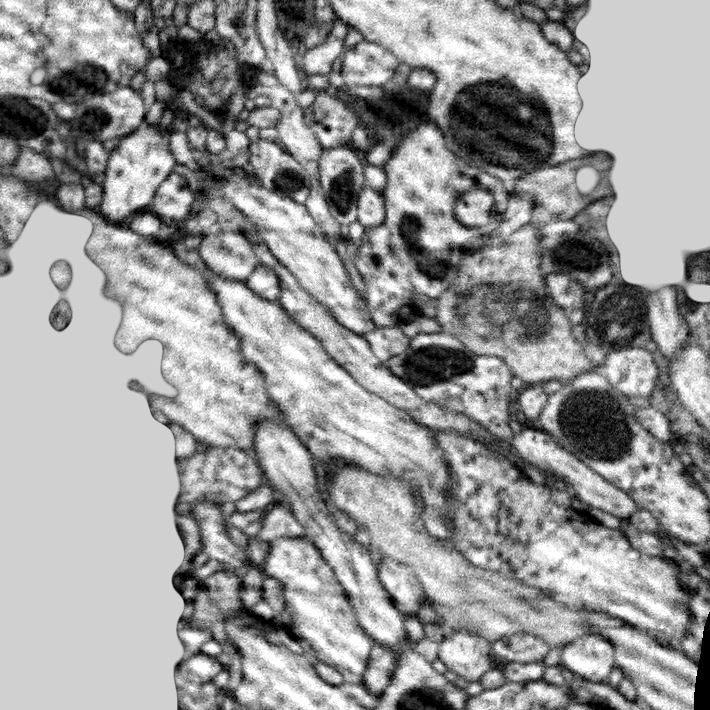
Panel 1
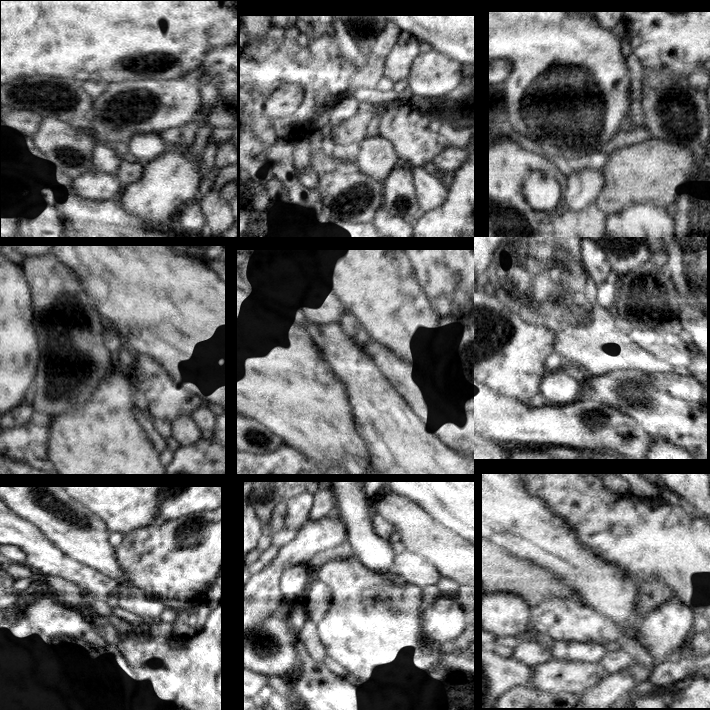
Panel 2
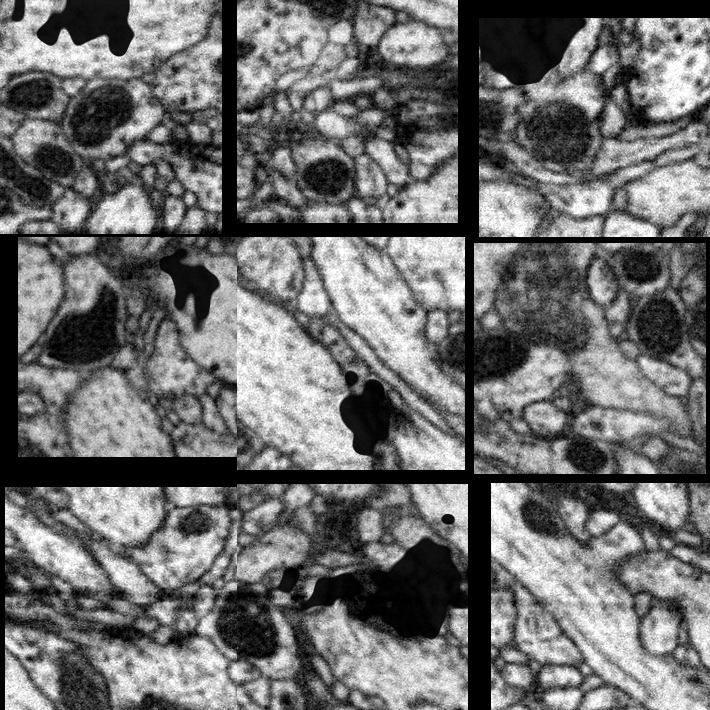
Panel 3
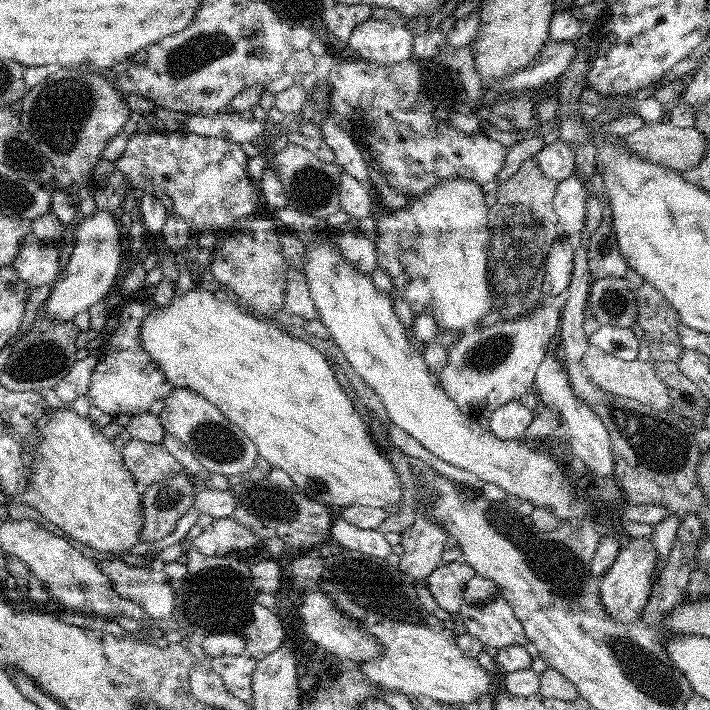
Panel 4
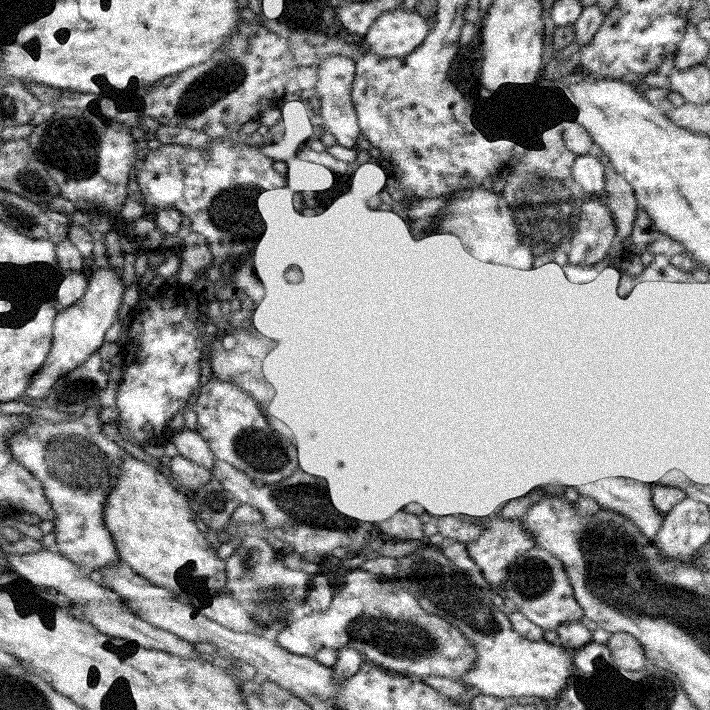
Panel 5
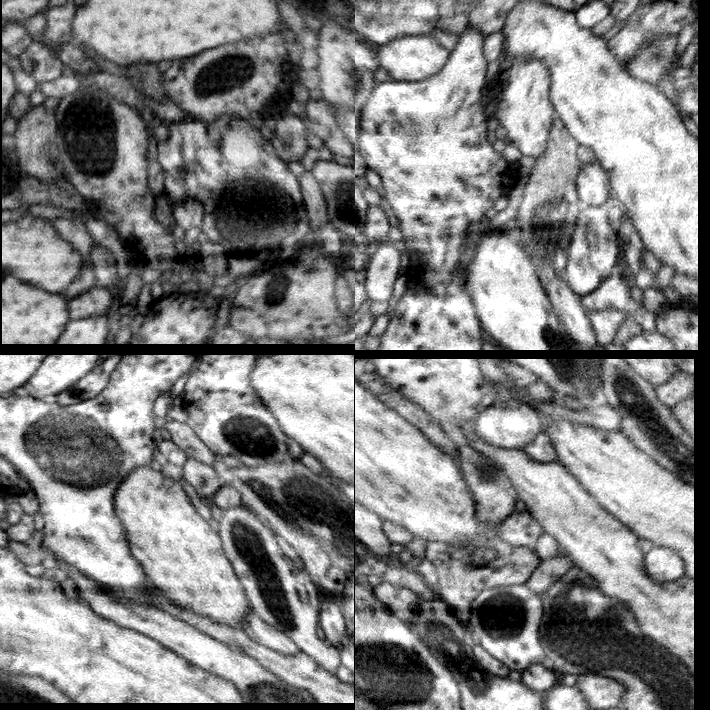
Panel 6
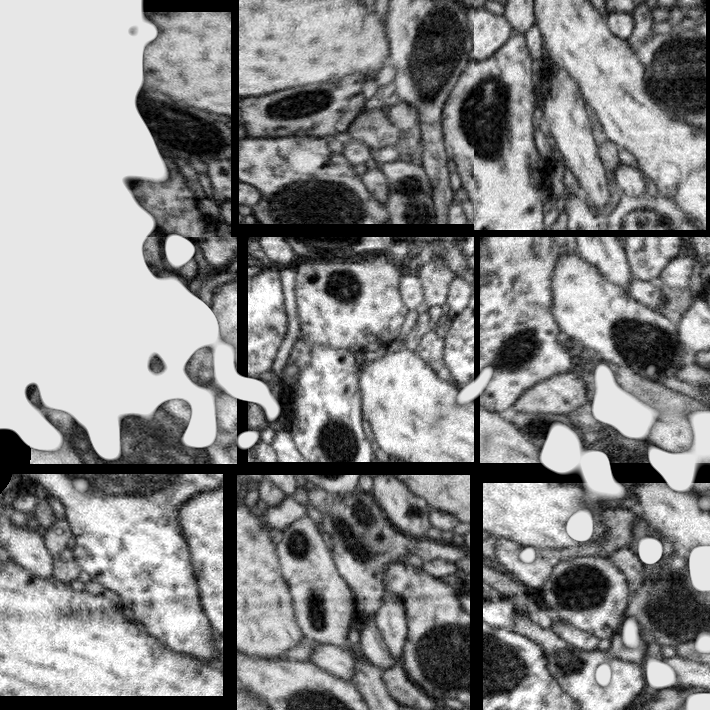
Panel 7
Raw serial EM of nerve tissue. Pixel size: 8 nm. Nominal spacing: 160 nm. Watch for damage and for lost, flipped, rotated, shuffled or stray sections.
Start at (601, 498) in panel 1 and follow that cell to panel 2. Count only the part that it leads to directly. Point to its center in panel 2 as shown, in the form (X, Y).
(586, 424)

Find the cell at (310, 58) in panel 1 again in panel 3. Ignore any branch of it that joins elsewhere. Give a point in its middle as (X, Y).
(371, 22)

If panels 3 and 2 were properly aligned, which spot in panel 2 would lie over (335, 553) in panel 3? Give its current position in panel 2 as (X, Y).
(352, 553)

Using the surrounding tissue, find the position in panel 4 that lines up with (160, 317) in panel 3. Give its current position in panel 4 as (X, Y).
(111, 337)

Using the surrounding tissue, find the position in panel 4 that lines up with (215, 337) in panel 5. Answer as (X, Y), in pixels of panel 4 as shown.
(188, 329)

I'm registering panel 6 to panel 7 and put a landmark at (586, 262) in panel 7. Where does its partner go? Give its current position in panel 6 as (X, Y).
(523, 267)

